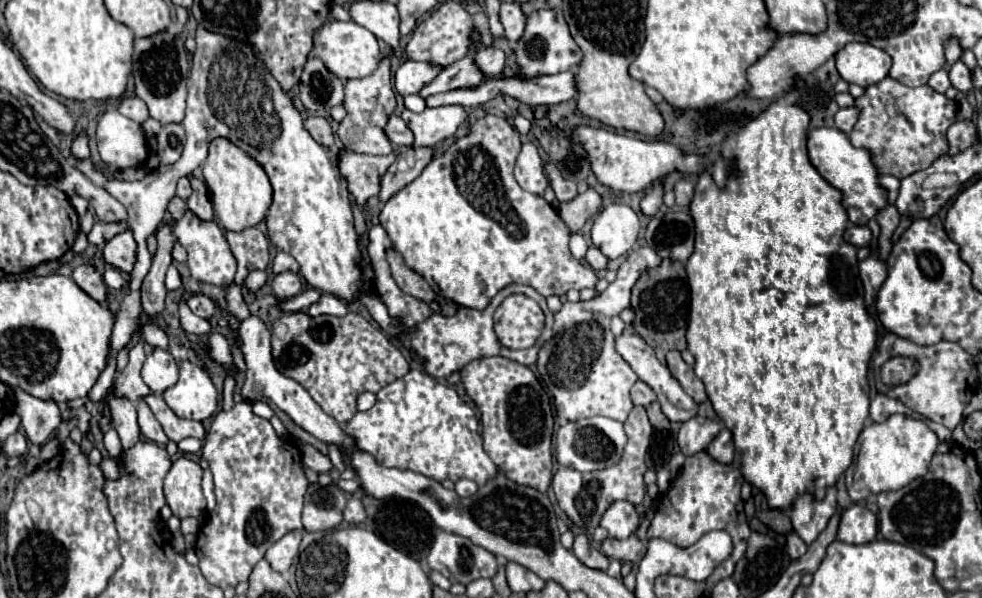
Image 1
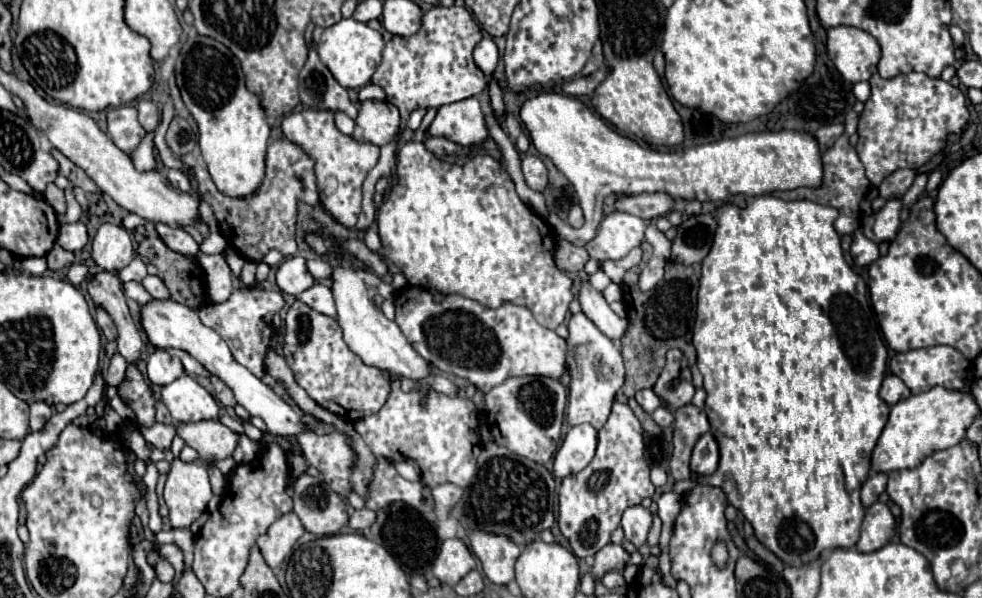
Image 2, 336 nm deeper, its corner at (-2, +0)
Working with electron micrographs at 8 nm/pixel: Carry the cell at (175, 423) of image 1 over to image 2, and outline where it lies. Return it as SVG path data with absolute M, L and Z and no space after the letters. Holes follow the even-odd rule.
M207 419L197 423L177 423L177 435L193 447L201 459L219 461L231 457L237 435L225 427L219 419Z

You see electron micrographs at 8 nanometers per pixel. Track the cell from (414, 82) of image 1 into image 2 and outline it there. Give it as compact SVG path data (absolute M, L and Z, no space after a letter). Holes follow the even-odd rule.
M369 83L369 85L365 85L365 87L359 91L359 101L363 101L363 99L377 99L377 101L383 101L383 99L385 99L385 91L383 91L379 85Z

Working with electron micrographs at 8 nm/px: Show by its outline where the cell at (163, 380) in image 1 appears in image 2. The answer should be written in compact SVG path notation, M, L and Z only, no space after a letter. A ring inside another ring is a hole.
M157 349L149 359L147 359L147 375L153 385L169 385L177 377L181 377L183 365L177 357L171 357L165 349Z

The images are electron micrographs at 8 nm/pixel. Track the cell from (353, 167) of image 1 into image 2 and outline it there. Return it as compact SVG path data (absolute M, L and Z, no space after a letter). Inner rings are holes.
M305 109L299 113L291 113L283 119L281 129L287 139L299 143L307 155L315 159L315 175L319 185L319 197L325 209L345 227L355 227L357 217L361 213L361 185L367 173L375 167L379 159L379 147L371 143L355 143L349 135L337 131L333 123L333 111L315 111Z

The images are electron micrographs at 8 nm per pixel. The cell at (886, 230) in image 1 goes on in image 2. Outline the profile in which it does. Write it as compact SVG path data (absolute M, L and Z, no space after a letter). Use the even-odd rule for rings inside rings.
M911 169L895 171L879 185L879 193L883 199L901 199L905 195L905 191L911 187L913 179L915 179L915 171L911 171Z

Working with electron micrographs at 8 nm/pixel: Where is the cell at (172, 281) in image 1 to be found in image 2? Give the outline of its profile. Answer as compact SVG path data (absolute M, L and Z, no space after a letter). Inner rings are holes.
M135 257L127 267L123 267L123 271L119 271L119 277L123 283L127 283L127 281L139 281L141 283L147 277L147 267L141 261L141 257Z

